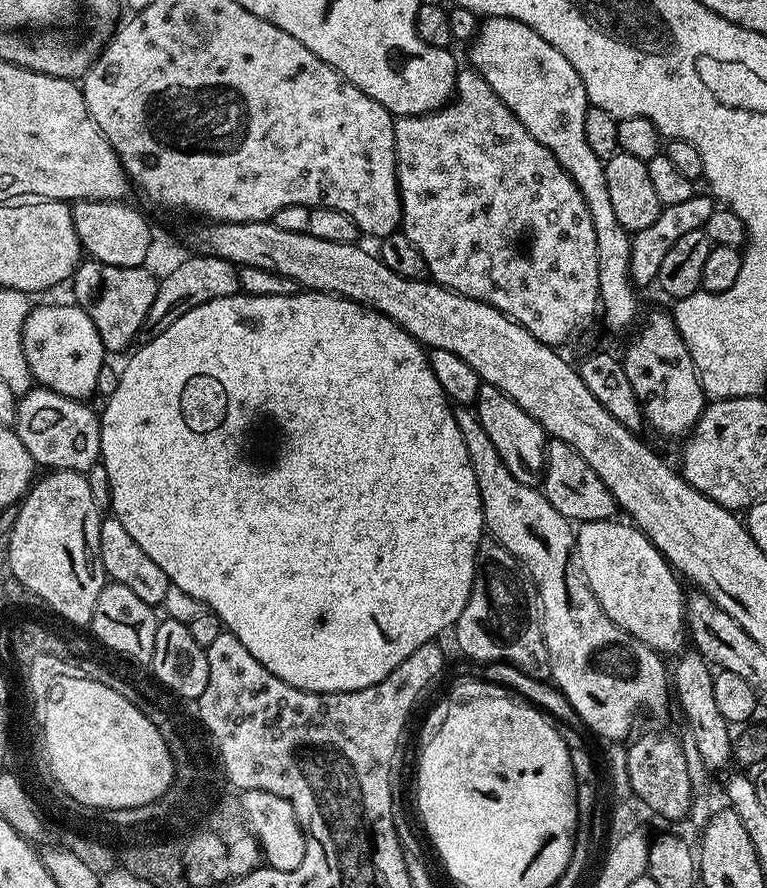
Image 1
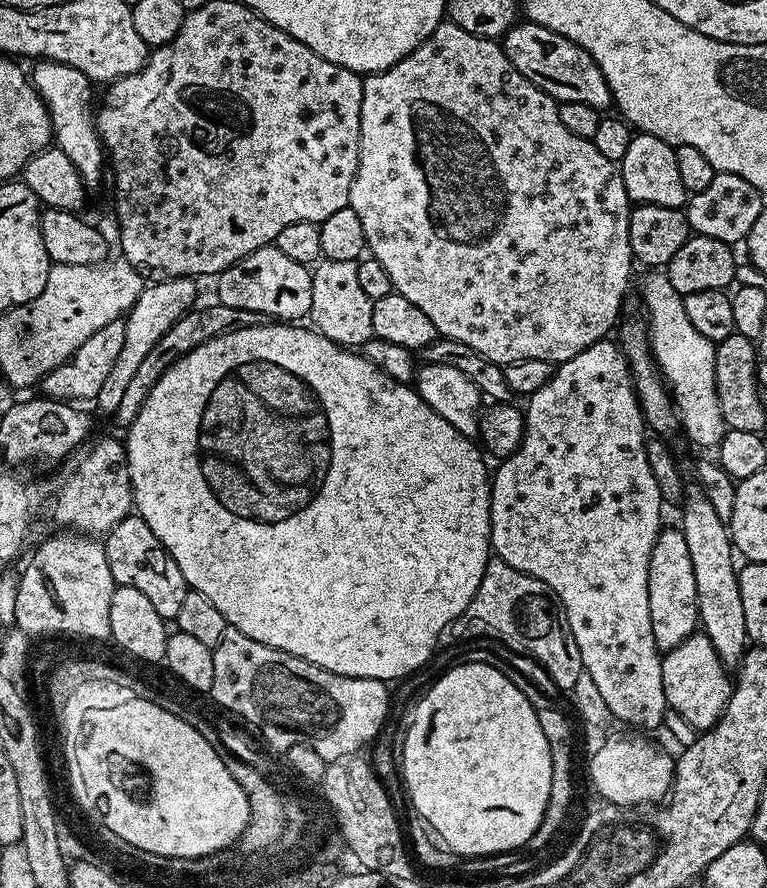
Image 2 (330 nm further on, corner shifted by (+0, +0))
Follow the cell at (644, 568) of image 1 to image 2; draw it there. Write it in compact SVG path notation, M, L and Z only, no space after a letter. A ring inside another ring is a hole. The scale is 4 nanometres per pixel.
M697 630L681 644L663 653L662 686L666 690L669 709L680 714L692 728L707 730L716 725L728 704L730 676L710 638L706 638L703 631Z

